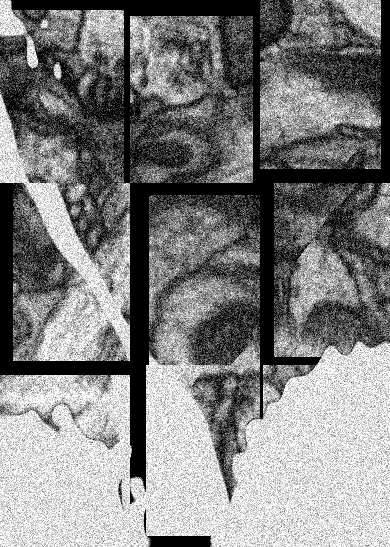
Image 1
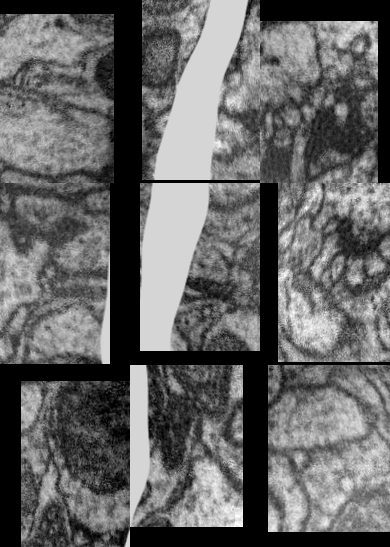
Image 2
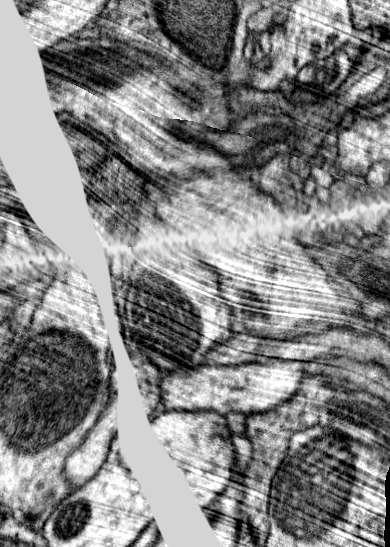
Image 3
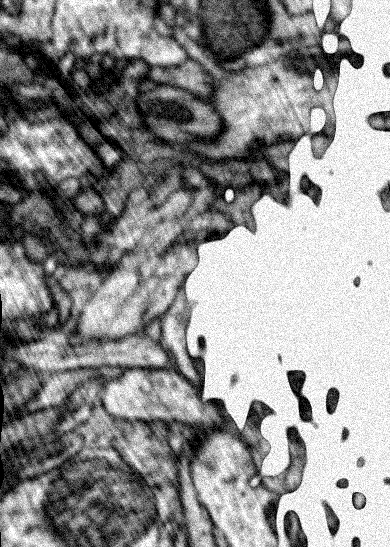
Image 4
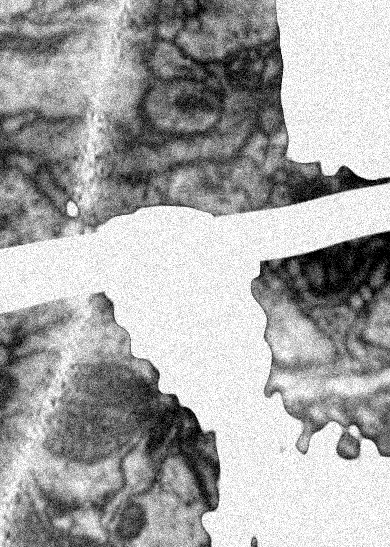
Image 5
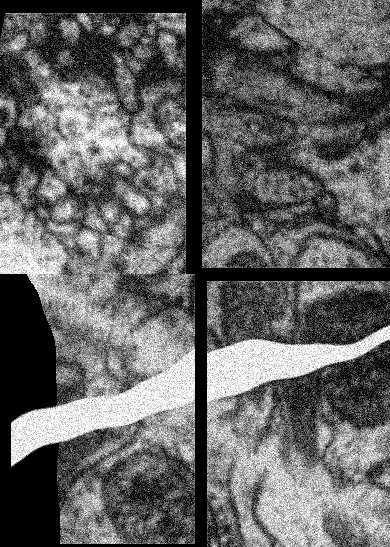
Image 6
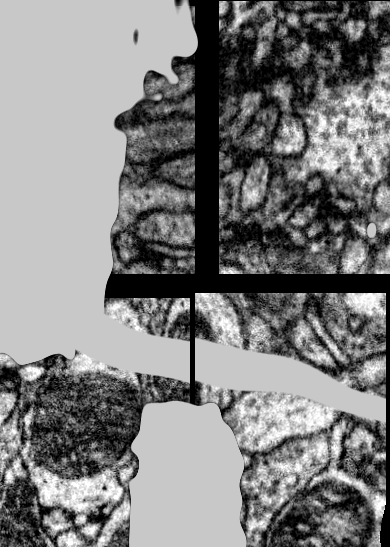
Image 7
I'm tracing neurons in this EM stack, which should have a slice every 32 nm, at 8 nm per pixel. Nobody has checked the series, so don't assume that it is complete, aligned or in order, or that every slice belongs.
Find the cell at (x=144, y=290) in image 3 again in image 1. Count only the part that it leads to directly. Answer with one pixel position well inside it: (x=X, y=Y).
(x=224, y=341)

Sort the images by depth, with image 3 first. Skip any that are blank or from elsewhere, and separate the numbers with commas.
3, 1, 4, 5, 2, 6, 7

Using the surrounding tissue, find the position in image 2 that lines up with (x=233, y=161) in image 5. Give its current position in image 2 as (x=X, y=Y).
(x=295, y=223)

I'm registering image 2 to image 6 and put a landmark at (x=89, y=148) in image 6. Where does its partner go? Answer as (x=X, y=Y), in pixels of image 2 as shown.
(x=356, y=206)

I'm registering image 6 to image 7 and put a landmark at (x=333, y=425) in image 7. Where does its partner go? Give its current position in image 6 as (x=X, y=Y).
(x=127, y=374)

